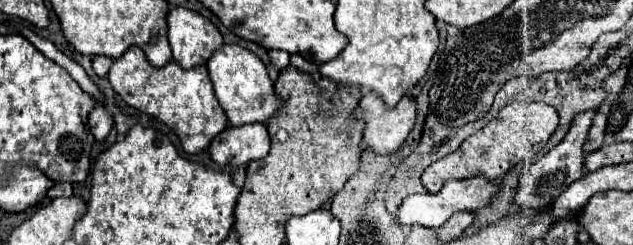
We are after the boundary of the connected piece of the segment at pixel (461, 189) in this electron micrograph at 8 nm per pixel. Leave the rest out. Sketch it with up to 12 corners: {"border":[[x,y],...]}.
{"border":[[487,176],[451,180],[437,194],[411,194],[395,222],[439,228],[453,212],[491,204]]}

